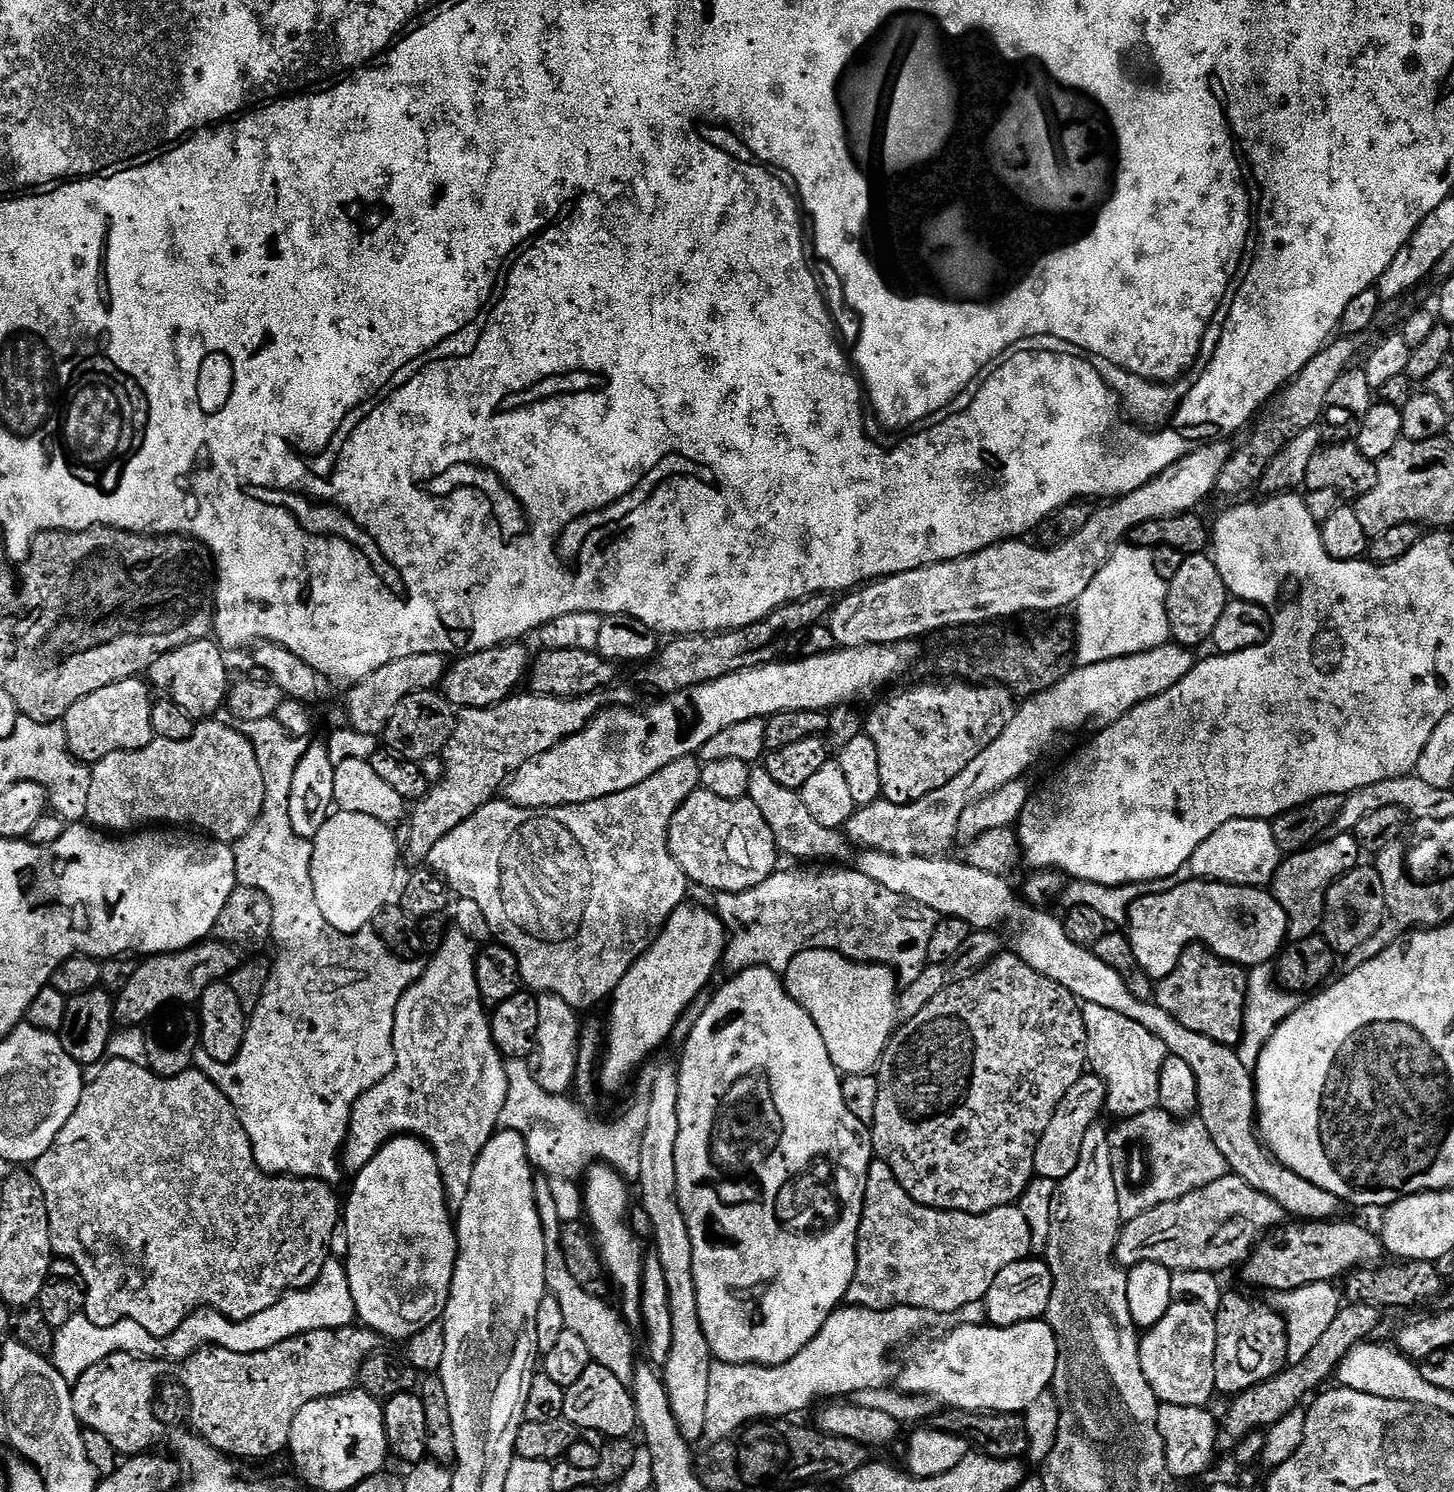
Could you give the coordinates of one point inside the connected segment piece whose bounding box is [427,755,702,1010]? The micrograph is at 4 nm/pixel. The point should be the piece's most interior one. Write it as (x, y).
(578, 893)

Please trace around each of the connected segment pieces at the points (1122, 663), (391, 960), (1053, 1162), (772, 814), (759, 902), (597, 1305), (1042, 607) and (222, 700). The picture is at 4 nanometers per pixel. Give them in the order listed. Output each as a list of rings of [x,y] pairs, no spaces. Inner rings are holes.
[[[1169,642],[1136,655],[1073,667],[1047,692],[1027,697],[1021,703],[1024,705],[1021,708],[1019,705],[1013,711],[1010,722],[1006,722],[1006,730],[1002,730],[1002,734],[998,734],[998,738],[994,738],[994,742],[990,742],[990,746],[986,746],[986,750],[982,750],[982,754],[978,754],[978,758],[974,758],[974,762],[970,762],[970,766],[966,766],[966,770],[958,774],[958,778],[950,778],[946,786],[938,786],[938,790],[926,794],[926,798],[915,800],[913,804],[891,804],[881,798],[875,800],[873,804],[857,807],[856,813],[846,825],[847,839],[855,847],[857,844],[857,849],[885,852],[895,856],[934,856],[943,853],[945,851],[943,848],[951,840],[957,839],[956,827],[958,818],[962,818],[962,810],[966,810],[966,806],[978,802],[986,794],[994,794],[994,790],[1021,779],[1025,775],[1023,772],[1051,746],[1052,739],[1059,732],[1072,732],[1075,728],[1086,727],[1087,724],[1093,724],[1093,729],[1096,730],[1109,728],[1114,722],[1118,722],[1118,718],[1130,714],[1134,706],[1150,698],[1158,698],[1158,694],[1166,694],[1166,690],[1182,682],[1182,678],[1186,678],[1186,674],[1190,674],[1192,669],[1194,663],[1192,656],[1193,653],[1189,649],[1175,642]]]
[[[276,719],[263,720],[262,722],[246,722],[239,725],[240,733],[251,742],[258,756],[258,766],[262,766],[262,782],[266,786],[266,798],[262,802],[260,817],[254,822],[251,830],[236,841],[234,851],[236,853],[236,883],[245,888],[262,890],[266,898],[270,898],[270,906],[274,910],[274,926],[272,927],[272,944],[276,948],[270,982],[258,1002],[258,1006],[250,1013],[248,1029],[242,1042],[242,1050],[238,1058],[234,1058],[228,1064],[212,1064],[210,1075],[212,1081],[226,1094],[226,1098],[240,1113],[240,1120],[244,1124],[246,1134],[252,1143],[256,1164],[269,1176],[299,1176],[305,1180],[323,1180],[336,1182],[342,1176],[341,1152],[345,1140],[348,1139],[348,1127],[354,1106],[366,1090],[378,1086],[382,1078],[386,1078],[394,1070],[396,1055],[394,1054],[394,1014],[398,1010],[398,1002],[402,994],[406,994],[413,982],[424,973],[425,965],[420,960],[402,960],[394,955],[390,949],[380,941],[380,935],[374,930],[362,932],[339,932],[322,918],[322,910],[318,910],[318,898],[314,898],[314,882],[312,881],[312,841],[298,838],[294,834],[294,825],[290,823],[290,785],[294,783],[294,770],[302,758],[306,744],[299,736],[286,734],[282,726],[278,726]]]
[[[1085,1074],[1070,1086],[1066,1098],[1054,1110],[1054,1118],[1050,1118],[1050,1126],[1046,1126],[1046,1134],[1036,1147],[1034,1154],[1035,1175],[1042,1180],[1064,1180],[1074,1166],[1078,1166],[1078,1154],[1082,1154],[1082,1138],[1086,1138],[1086,1130],[1090,1130],[1093,1124],[1101,1119],[1108,1102],[1108,1091],[1103,1080],[1095,1074]]]
[[[762,766],[753,767],[750,774],[750,790],[747,799],[762,810],[762,818],[766,818],[770,830],[774,833],[774,842],[781,853],[793,856],[796,860],[844,860],[848,856],[849,841],[843,831],[818,826],[818,822],[810,815],[810,810],[802,802],[799,791],[786,786],[778,786],[774,778]]]
[[[777,870],[773,872],[769,880],[762,882],[757,888],[735,894],[722,892],[719,893],[718,900],[720,900],[718,915],[725,926],[727,936],[722,964],[725,969],[728,967],[729,973],[732,974],[745,972],[748,968],[770,968],[773,972],[780,974],[783,973],[784,969],[788,967],[788,963],[798,954],[802,954],[806,950],[825,948],[831,952],[842,954],[848,960],[856,961],[857,964],[883,964],[898,973],[898,980],[901,985],[909,984],[916,981],[918,974],[922,974],[922,970],[929,965],[927,946],[938,921],[934,910],[930,910],[902,894],[893,894],[892,891],[886,890],[886,886],[878,886],[878,882],[874,882],[874,878],[866,878],[866,874],[855,870],[849,870],[849,872],[783,872],[783,870]]]
[[[578,1284],[562,1288],[555,1296],[559,1298],[562,1314],[565,1315],[566,1330],[578,1334],[590,1352],[593,1363],[610,1370],[619,1381],[629,1383],[635,1375],[638,1361],[634,1358],[632,1330],[623,1315],[608,1306],[603,1297],[587,1294]]]
[[[1205,442],[1193,447],[1187,456],[1174,462],[1174,466],[1162,470],[1162,474],[1146,482],[1146,486],[1138,486],[1138,490],[1100,506],[1104,508],[1097,507],[1084,529],[1078,530],[1074,538],[1062,542],[1057,548],[1031,548],[1030,545],[1024,544],[1028,542],[1020,538],[1001,540],[999,544],[992,544],[981,552],[886,576],[882,580],[863,585],[859,590],[849,591],[841,599],[845,600],[841,604],[839,601],[833,607],[826,621],[829,630],[834,634],[834,642],[841,649],[861,648],[867,644],[901,644],[903,640],[915,641],[920,638],[916,636],[924,636],[927,632],[940,632],[943,628],[984,626],[989,622],[1000,622],[996,620],[1004,620],[1007,616],[1020,616],[1023,612],[1056,612],[1059,608],[1071,609],[1086,590],[1086,586],[1094,582],[1094,574],[1098,574],[1098,570],[1108,561],[1112,551],[1125,543],[1134,526],[1142,526],[1142,522],[1154,522],[1162,518],[1181,516],[1187,512],[1196,512],[1199,504],[1208,495],[1213,495],[1218,474],[1222,472],[1222,466],[1226,466],[1233,451],[1233,445],[1228,442]]]
[[[215,639],[191,640],[189,644],[184,644],[180,648],[174,649],[173,652],[162,654],[148,667],[146,680],[153,689],[156,688],[161,697],[172,700],[178,706],[182,706],[182,710],[186,710],[186,714],[190,714],[192,719],[197,722],[207,721],[216,711],[225,707],[228,699],[228,689],[230,687],[230,679],[228,680],[228,664],[224,661],[226,656],[225,649],[221,648]]]

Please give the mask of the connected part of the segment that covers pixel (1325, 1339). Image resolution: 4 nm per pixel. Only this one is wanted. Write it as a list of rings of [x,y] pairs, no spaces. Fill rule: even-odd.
[[[1345,1303],[1341,1307],[1340,1313],[1334,1318],[1334,1322],[1330,1322],[1326,1334],[1322,1334],[1322,1338],[1318,1338],[1318,1342],[1314,1342],[1314,1346],[1310,1346],[1310,1354],[1306,1354],[1306,1358],[1302,1358],[1302,1362],[1288,1364],[1274,1378],[1253,1388],[1247,1388],[1229,1403],[1232,1405],[1229,1406],[1224,1420],[1222,1416],[1219,1421],[1216,1433],[1219,1451],[1226,1452],[1226,1454],[1231,1453],[1234,1448],[1239,1446],[1240,1441],[1247,1436],[1248,1432],[1268,1430],[1271,1424],[1272,1427],[1279,1425],[1281,1418],[1286,1413],[1297,1411],[1301,1407],[1300,1403],[1304,1399],[1307,1401],[1321,1387],[1319,1384],[1327,1376],[1329,1379],[1335,1373],[1342,1358],[1354,1345],[1367,1341],[1371,1337],[1368,1335],[1379,1326],[1380,1316],[1381,1313],[1370,1304]]]

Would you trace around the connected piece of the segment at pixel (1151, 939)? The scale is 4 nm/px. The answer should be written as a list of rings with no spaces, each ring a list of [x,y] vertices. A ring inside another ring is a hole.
[[[1192,878],[1189,881],[1189,884],[1180,884],[1177,888],[1168,888],[1165,892],[1156,892],[1153,896],[1148,896],[1148,894],[1141,895],[1140,899],[1134,900],[1132,907],[1128,909],[1126,917],[1128,941],[1132,943],[1134,958],[1138,958],[1138,966],[1142,966],[1142,970],[1146,970],[1146,974],[1153,982],[1159,982],[1162,978],[1166,978],[1166,974],[1170,974],[1170,970],[1174,970],[1174,966],[1178,966],[1178,958],[1182,954],[1182,950],[1186,950],[1188,944],[1204,944],[1211,952],[1221,956],[1223,960],[1229,960],[1231,964],[1239,964],[1241,966],[1266,964],[1275,961],[1279,957],[1286,941],[1289,939],[1288,919],[1286,918],[1286,912],[1282,910],[1282,906],[1276,901],[1276,897],[1272,895],[1271,891],[1265,890],[1263,887],[1243,888],[1237,884],[1209,882],[1199,878]]]

